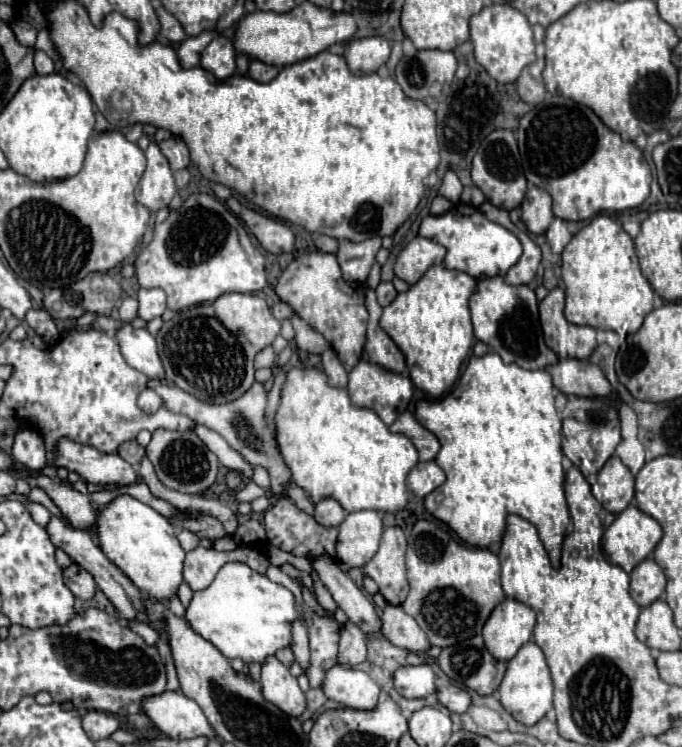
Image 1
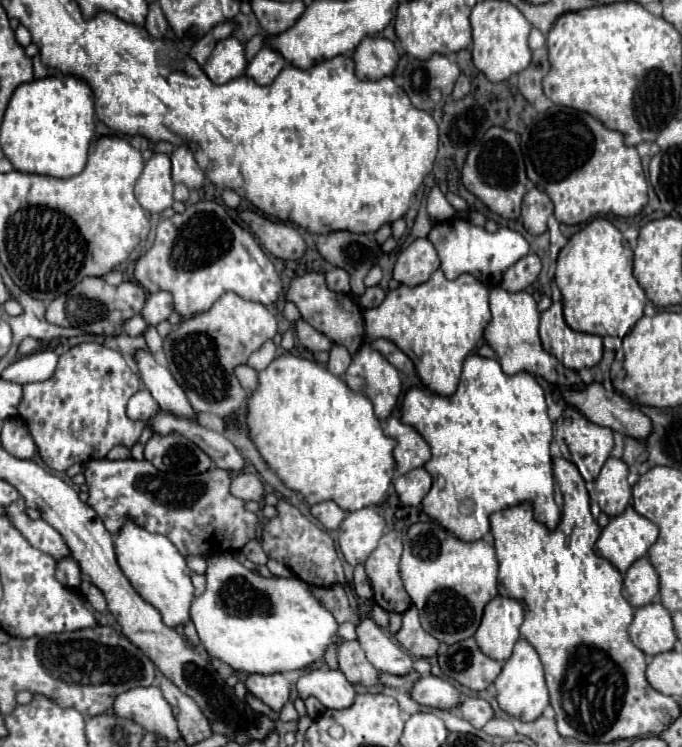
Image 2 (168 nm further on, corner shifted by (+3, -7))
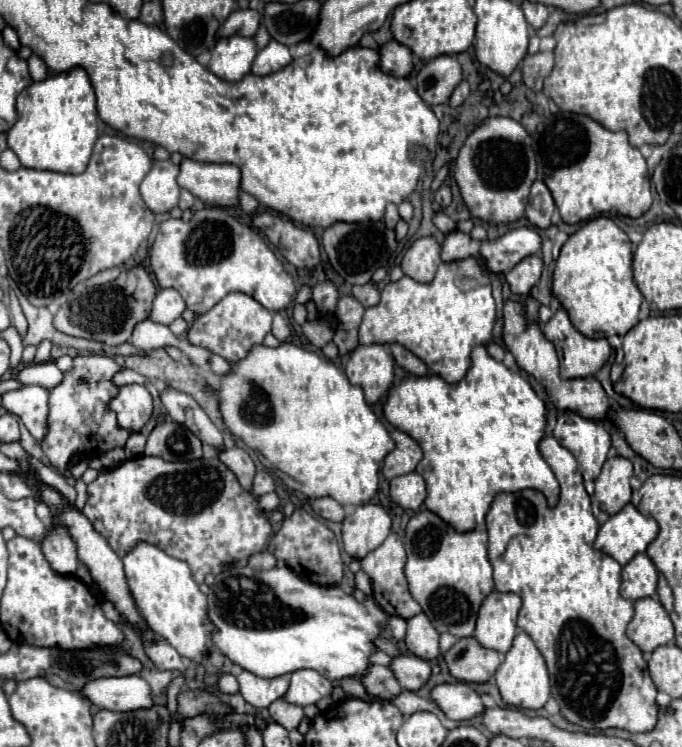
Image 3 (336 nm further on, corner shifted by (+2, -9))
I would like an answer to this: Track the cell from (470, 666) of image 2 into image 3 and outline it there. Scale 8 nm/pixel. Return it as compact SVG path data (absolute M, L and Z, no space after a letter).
M460 638L448 652L444 652L446 666L456 680L482 684L488 682L500 666L500 654L482 648L476 638Z

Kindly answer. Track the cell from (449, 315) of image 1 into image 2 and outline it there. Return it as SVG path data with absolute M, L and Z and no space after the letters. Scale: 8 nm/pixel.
M441 270L417 286L399 284L387 292L381 306L365 310L367 340L387 338L395 342L415 364L421 382L435 394L451 396L457 390L463 360L475 350L483 330L491 322L489 288L471 274L447 280Z

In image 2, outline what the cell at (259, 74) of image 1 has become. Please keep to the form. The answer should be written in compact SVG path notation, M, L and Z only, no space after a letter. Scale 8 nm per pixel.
M263 46L257 52L257 56L249 62L247 76L253 78L257 84L267 86L267 84L271 84L277 78L277 74L283 70L285 64L287 64L285 58L275 48Z

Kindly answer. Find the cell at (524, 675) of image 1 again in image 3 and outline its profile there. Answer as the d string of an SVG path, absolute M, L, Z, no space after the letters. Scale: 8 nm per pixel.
M526 632L516 634L512 648L508 650L508 654L506 654L504 662L500 664L500 668L496 670L494 678L496 678L496 686L500 690L500 696L508 706L540 710L546 704L546 700L550 698L550 680L548 680L546 662Z

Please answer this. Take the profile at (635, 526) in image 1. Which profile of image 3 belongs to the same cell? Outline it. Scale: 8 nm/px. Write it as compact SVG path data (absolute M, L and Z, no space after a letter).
M626 504L616 516L610 516L598 530L594 548L626 566L636 554L646 552L648 544L658 536L656 520L640 514L632 504Z

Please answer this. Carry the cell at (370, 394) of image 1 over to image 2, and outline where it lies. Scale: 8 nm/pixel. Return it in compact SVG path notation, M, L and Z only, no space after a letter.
M363 344L353 362L349 364L343 380L351 390L367 394L375 406L375 416L385 420L397 404L401 394L401 378L395 366L391 366L377 350Z

